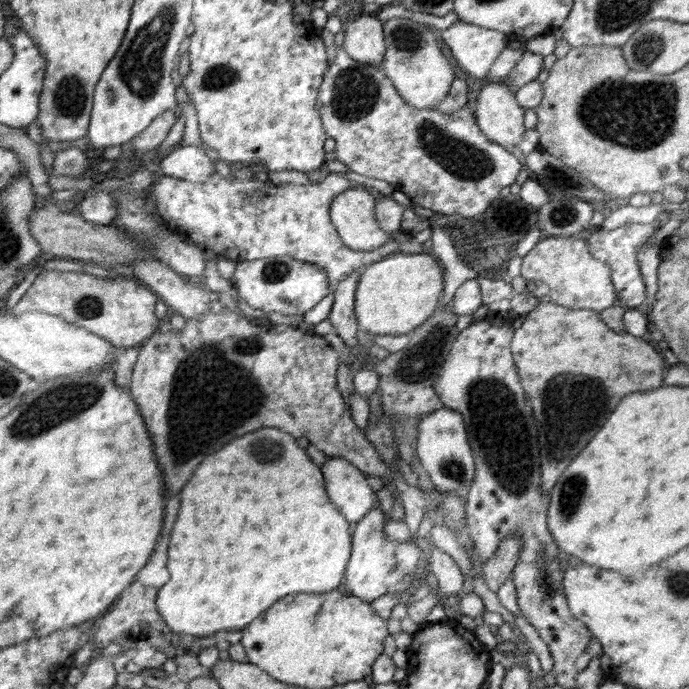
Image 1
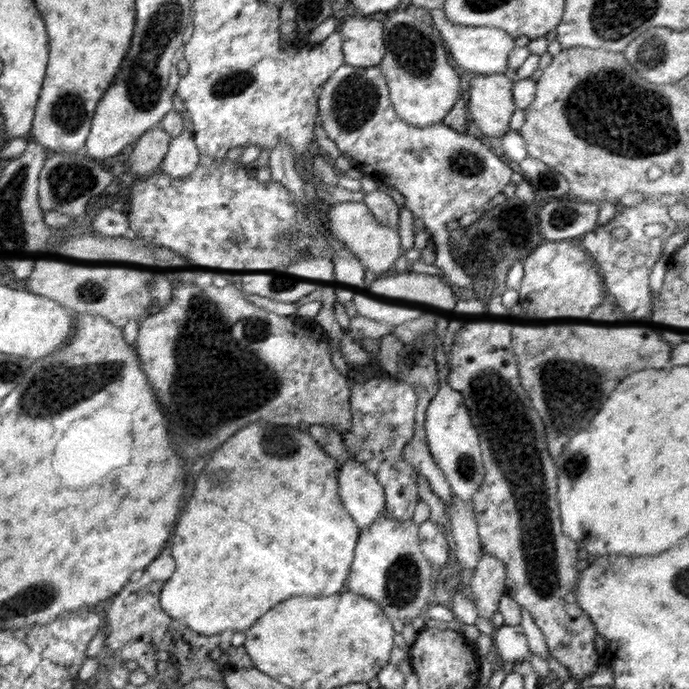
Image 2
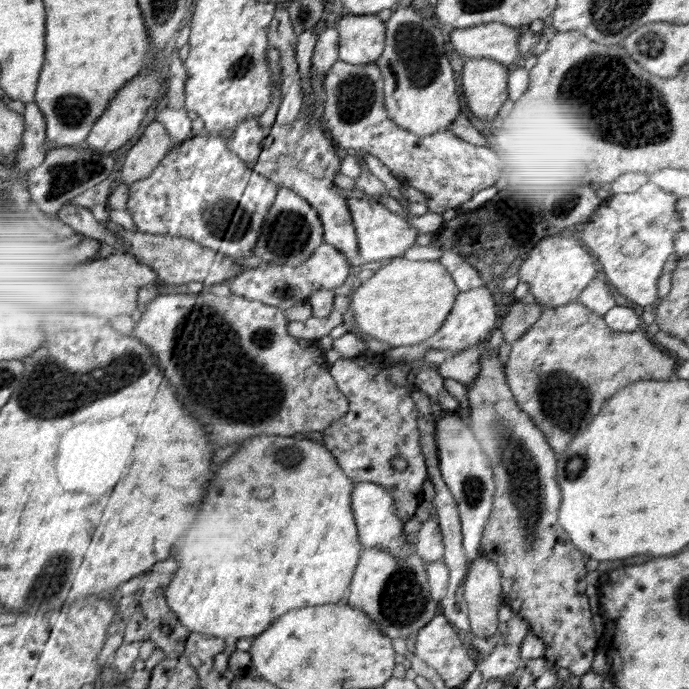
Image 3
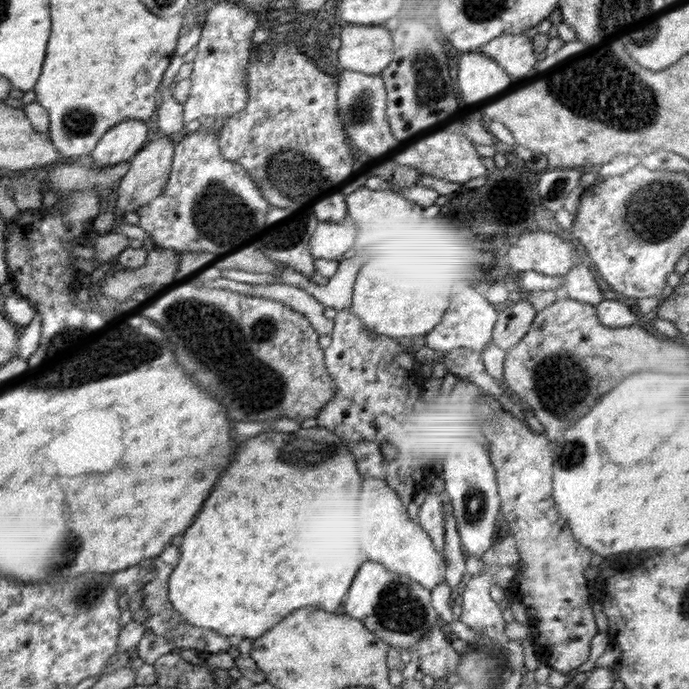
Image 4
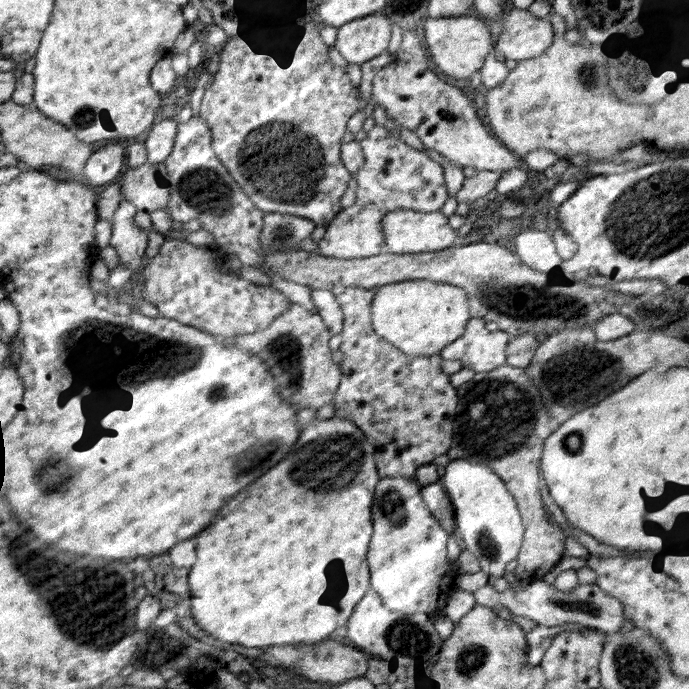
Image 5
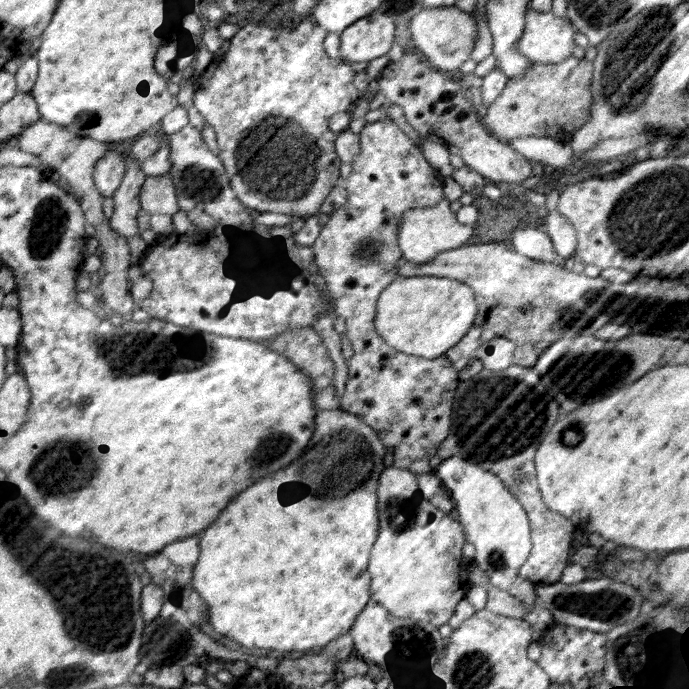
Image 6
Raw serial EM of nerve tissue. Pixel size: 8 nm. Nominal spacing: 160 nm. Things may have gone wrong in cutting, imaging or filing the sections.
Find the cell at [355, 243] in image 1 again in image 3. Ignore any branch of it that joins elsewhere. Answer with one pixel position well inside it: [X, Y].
[381, 234]

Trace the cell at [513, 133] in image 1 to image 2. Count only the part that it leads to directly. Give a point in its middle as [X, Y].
[492, 103]

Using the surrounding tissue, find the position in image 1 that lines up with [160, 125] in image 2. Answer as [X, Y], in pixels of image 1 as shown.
[161, 116]

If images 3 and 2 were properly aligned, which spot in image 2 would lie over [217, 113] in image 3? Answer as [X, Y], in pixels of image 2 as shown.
[216, 124]

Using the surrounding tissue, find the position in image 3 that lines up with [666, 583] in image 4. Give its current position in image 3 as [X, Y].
[668, 586]

